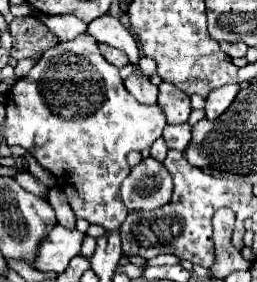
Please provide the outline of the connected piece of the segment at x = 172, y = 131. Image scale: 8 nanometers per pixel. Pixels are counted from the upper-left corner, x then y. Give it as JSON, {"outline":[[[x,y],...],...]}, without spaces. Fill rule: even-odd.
{"outline":[[[166,125],[164,133],[162,133],[166,147],[168,149],[176,149],[176,151],[186,151],[188,143],[190,143],[190,125]]]}

